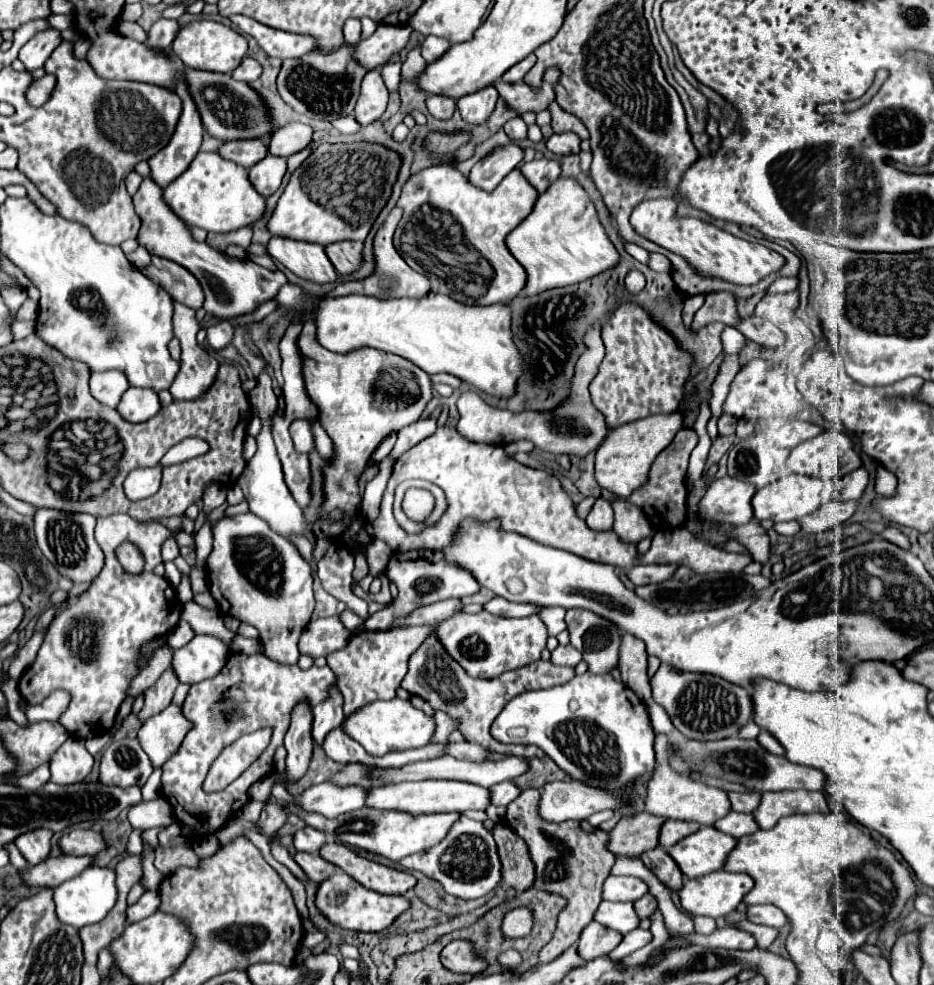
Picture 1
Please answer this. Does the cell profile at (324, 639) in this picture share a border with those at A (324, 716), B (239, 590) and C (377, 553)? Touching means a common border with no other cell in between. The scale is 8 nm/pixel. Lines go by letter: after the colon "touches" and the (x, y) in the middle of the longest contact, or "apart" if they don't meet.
A: apart
B: touches (299, 637)
C: apart

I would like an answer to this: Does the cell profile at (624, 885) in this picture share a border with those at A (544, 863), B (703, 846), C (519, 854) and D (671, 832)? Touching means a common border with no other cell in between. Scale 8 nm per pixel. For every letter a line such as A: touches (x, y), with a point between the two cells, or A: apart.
A: touches (602, 887)
B: apart
C: apart
D: apart

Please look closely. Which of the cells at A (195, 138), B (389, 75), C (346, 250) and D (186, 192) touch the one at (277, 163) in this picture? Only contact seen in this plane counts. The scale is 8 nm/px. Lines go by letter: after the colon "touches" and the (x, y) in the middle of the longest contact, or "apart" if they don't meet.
A: apart
B: apart
C: apart
D: touches (253, 185)

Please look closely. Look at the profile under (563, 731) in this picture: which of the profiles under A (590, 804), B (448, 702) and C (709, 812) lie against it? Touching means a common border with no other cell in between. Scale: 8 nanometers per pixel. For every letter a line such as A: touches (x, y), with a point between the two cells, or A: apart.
A: touches (594, 786)
B: touches (509, 701)
C: touches (654, 752)

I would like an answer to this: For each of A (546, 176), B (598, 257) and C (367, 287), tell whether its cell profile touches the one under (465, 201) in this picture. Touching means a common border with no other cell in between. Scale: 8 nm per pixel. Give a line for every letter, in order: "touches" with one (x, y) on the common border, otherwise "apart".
A: touches (527, 181)
B: touches (511, 253)
C: touches (402, 256)

